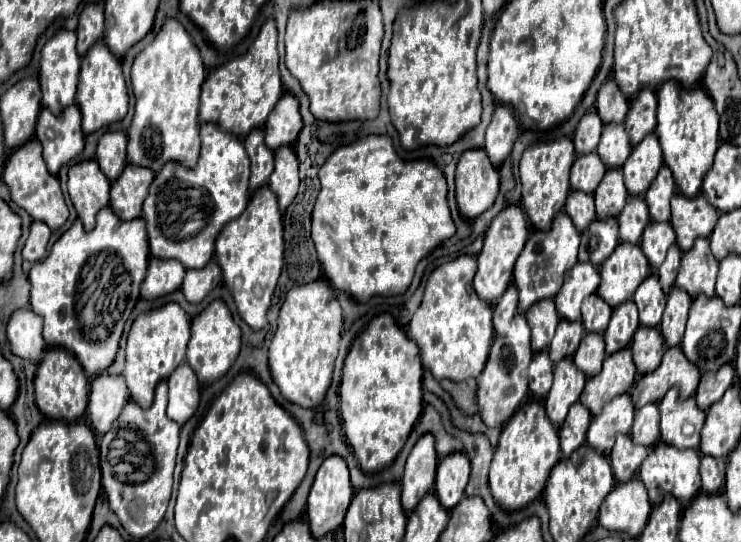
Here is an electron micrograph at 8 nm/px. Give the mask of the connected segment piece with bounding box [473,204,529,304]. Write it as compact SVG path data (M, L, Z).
M507 206L503 212L499 212L491 226L485 232L485 240L483 240L483 250L477 258L477 274L473 280L473 288L477 292L477 296L489 304L495 304L499 300L499 296L503 296L503 292L507 290L511 276L513 276L513 266L515 260L519 256L519 252L523 250L523 244L527 242L527 216L523 212L521 206Z

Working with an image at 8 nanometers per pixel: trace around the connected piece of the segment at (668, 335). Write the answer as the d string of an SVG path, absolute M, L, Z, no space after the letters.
M673 288L667 294L667 306L663 312L663 322L661 322L661 334L663 334L667 346L681 344L689 308L691 308L691 298L685 292L681 292L679 288Z

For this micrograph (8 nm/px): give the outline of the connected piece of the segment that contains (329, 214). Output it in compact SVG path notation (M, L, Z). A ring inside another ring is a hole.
M365 136L349 146L341 146L337 148L327 162L319 168L319 180L321 180L321 192L317 196L315 208L313 208L313 244L317 250L317 258L321 262L321 268L327 276L327 280L331 282L331 286L339 292L345 292L347 296L351 296L355 302L367 302L373 296L397 296L403 294L415 276L415 266L435 248L439 246L443 240L451 238L455 234L455 224L451 220L449 214L449 206L447 206L447 184L445 184L445 176L443 172L431 162L431 160L421 160L421 162L403 162L399 156L395 156L395 148L389 136Z

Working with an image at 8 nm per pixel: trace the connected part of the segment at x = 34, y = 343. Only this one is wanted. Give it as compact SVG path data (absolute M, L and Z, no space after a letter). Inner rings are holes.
M31 308L13 312L7 324L7 338L11 342L11 352L23 360L39 362L41 352L45 350L41 330L43 330L43 318L35 316Z

